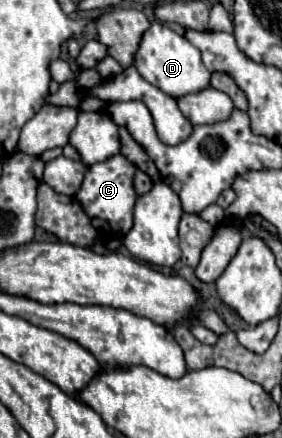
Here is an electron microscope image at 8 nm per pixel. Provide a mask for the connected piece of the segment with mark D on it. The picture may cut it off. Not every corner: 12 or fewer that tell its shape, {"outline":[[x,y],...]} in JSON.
{"outline":[[154,22],[134,66],[172,98],[206,90],[210,72],[184,36]]}

